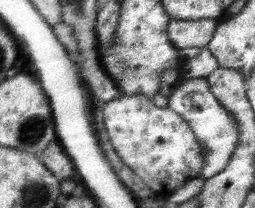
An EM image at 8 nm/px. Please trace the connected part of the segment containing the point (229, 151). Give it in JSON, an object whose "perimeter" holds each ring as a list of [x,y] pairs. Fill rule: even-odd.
{"perimeter":[[[205,78],[185,80],[168,96],[168,107],[174,110],[191,126],[191,132],[195,134],[195,140],[201,144],[203,157],[203,169],[199,171],[198,178],[209,179],[222,172],[239,144],[239,126],[235,118],[227,112],[214,93]]]}

